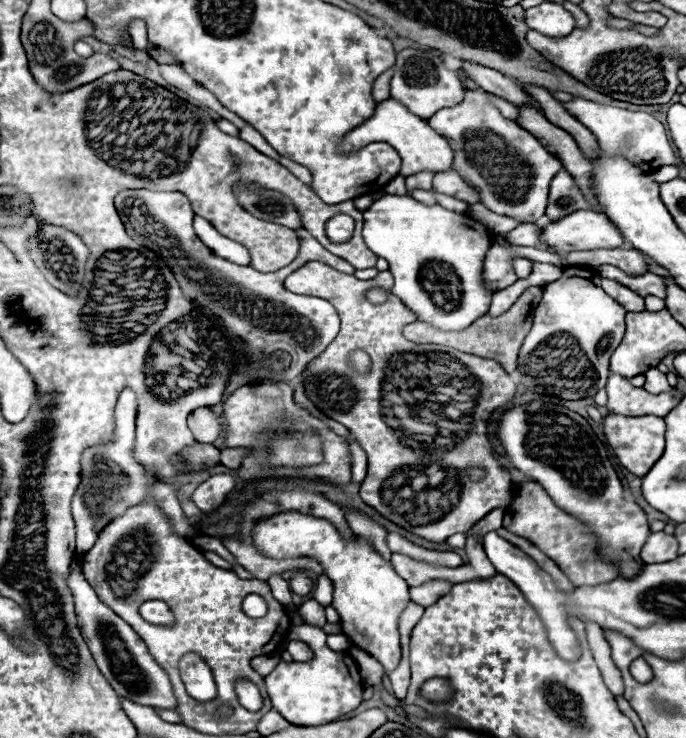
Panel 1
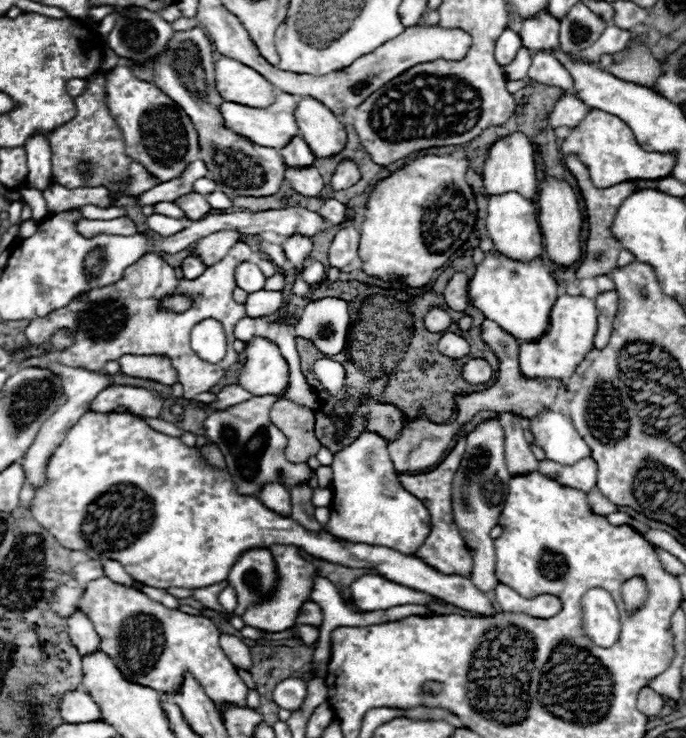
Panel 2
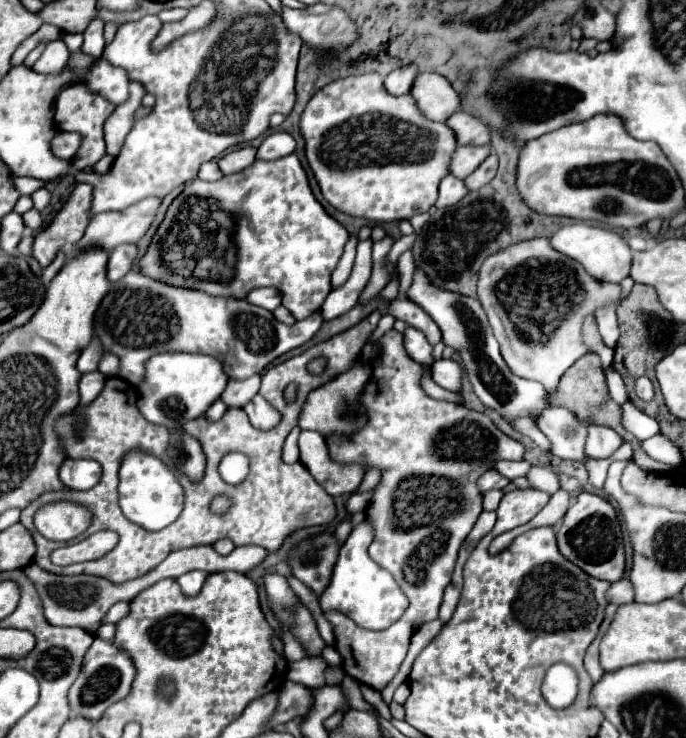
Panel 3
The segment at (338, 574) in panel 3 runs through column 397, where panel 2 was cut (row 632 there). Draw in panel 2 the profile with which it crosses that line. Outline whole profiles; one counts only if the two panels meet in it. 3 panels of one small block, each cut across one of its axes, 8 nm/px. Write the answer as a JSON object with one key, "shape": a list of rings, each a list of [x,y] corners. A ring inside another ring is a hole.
{"shape":[[[592,588],[582,596],[582,622],[584,634],[600,648],[610,648],[618,640],[620,616],[610,592]]]}

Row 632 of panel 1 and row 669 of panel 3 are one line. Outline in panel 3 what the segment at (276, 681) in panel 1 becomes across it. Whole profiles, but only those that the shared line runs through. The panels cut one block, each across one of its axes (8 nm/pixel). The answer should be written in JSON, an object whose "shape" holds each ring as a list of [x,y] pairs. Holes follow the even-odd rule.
{"shape":[[[306,657],[288,664],[287,679],[309,688],[321,687],[325,685],[324,671],[326,668],[328,668],[328,662],[323,658]]]}

